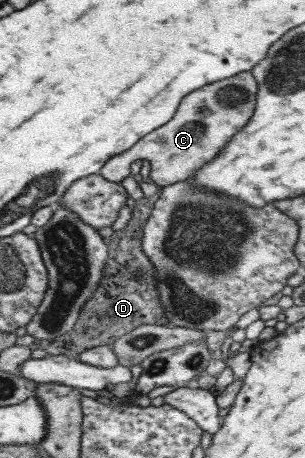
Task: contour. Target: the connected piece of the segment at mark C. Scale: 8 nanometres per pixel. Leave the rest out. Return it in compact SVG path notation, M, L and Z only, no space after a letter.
M250 72L214 82L187 95L175 115L162 127L151 131L131 149L114 155L98 171L105 179L121 183L130 173L130 165L137 160L148 160L150 178L161 189L177 182L189 180L198 169L216 158L231 142L241 127L245 127L255 111L258 85Z

